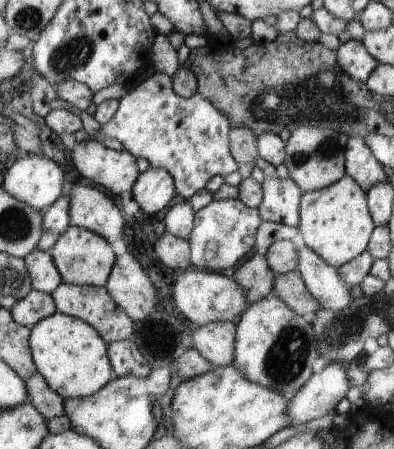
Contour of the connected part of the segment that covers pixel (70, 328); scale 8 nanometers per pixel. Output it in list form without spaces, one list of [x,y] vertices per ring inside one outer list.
[[[61,312],[31,327],[30,349],[37,372],[63,399],[92,396],[116,377],[108,357],[108,343],[101,333],[88,322]]]

